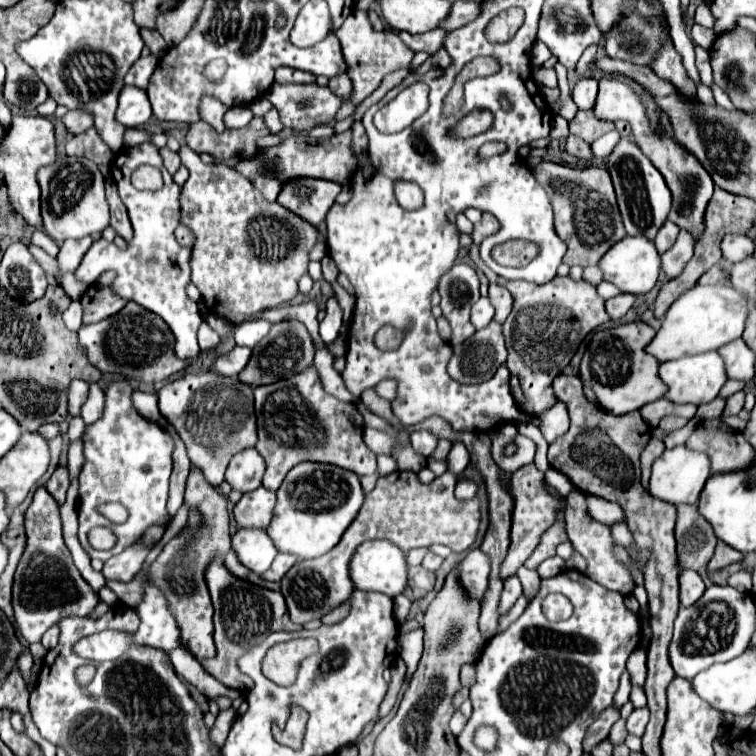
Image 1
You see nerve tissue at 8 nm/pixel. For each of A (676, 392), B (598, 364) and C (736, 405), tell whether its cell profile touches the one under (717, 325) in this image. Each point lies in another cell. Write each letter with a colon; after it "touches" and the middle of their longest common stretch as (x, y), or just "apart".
A: touches (689, 355)
B: touches (652, 354)
C: apart

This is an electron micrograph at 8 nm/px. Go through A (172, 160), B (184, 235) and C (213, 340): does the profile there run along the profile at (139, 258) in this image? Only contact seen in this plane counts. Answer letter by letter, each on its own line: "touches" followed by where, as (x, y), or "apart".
A: touches (163, 163)
B: touches (177, 239)
C: touches (197, 335)

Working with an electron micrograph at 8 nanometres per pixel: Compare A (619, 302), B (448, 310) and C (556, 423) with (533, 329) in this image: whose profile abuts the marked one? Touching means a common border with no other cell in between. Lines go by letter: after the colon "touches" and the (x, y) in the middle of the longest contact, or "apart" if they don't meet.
A: touches (606, 310)
B: touches (474, 266)
C: touches (548, 408)

